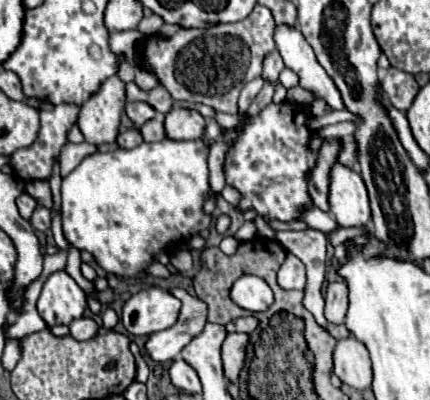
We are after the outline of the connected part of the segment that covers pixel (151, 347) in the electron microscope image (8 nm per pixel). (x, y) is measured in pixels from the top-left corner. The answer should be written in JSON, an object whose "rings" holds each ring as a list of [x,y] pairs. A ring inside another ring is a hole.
{"rings":[[[172,288],[178,300],[182,300],[182,312],[178,322],[172,328],[154,332],[146,340],[146,354],[154,362],[170,362],[174,360],[182,348],[204,328],[206,324],[206,306],[196,296],[190,296],[182,288]]]}

